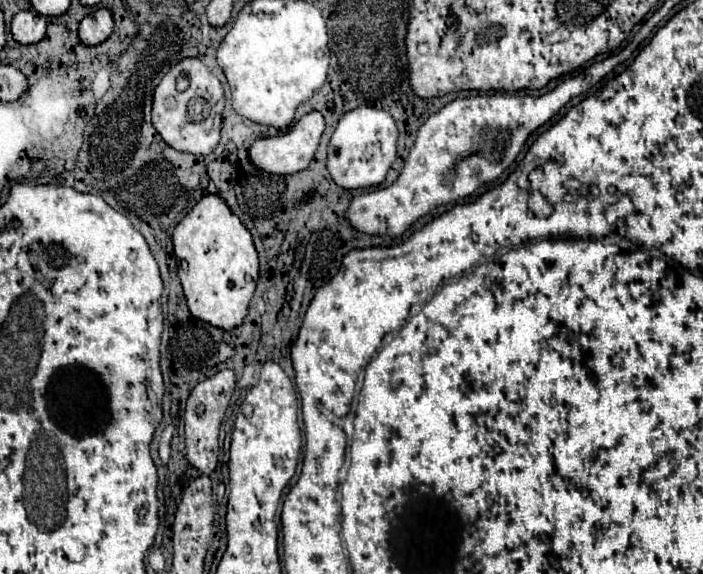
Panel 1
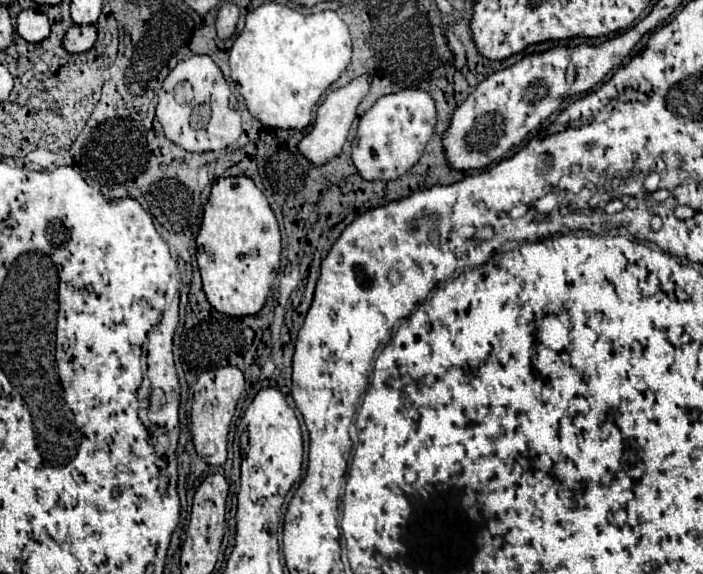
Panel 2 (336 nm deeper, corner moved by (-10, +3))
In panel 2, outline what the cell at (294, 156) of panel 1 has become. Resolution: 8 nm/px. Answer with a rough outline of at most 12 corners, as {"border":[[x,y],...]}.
{"border":[[369,76],[325,96],[297,144],[315,166],[341,152]]}

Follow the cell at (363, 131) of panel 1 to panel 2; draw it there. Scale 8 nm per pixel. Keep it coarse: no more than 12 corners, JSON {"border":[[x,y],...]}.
{"border":[[423,90],[379,98],[353,144],[363,180],[397,180],[433,136]]}

